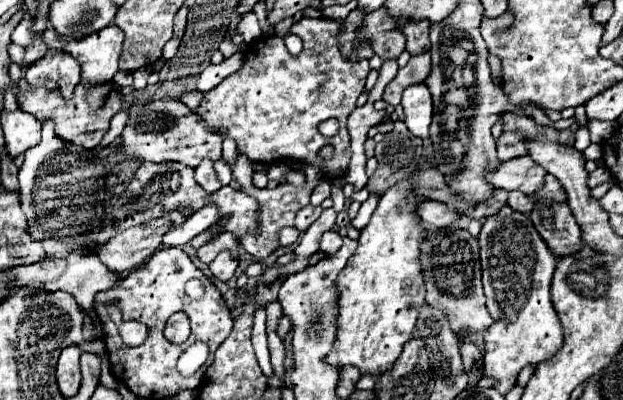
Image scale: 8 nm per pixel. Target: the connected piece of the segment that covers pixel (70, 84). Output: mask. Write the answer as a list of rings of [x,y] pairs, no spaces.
[[[48,50],[46,58],[38,62],[38,66],[30,66],[26,70],[26,82],[30,86],[42,86],[46,90],[60,88],[64,98],[72,98],[74,88],[80,82],[80,66],[78,60],[62,50]]]

